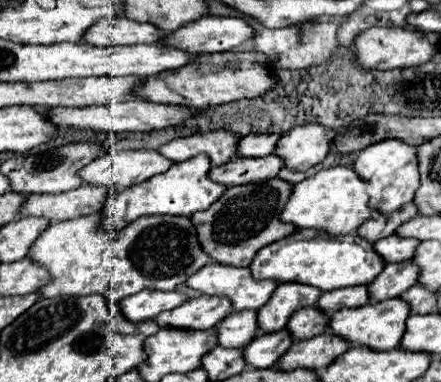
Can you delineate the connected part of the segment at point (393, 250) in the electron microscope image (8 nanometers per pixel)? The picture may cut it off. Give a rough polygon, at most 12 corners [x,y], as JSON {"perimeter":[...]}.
{"perimeter":[[390,235],[376,241],[384,263],[402,263],[418,241]]}

